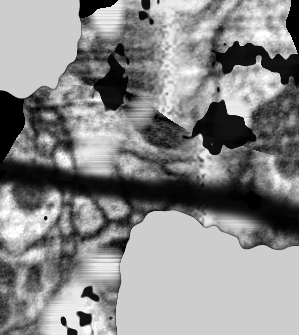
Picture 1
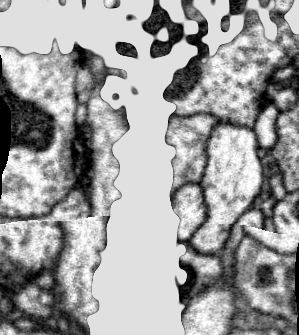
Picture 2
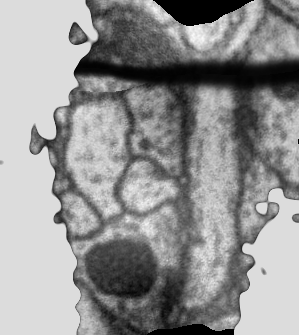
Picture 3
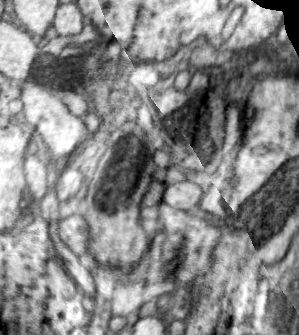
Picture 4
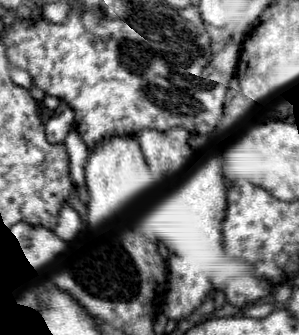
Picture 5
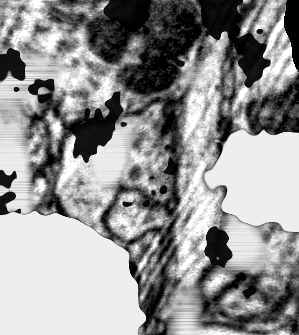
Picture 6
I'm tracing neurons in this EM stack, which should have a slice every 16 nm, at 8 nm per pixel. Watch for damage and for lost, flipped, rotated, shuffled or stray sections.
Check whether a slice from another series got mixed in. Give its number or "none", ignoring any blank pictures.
4

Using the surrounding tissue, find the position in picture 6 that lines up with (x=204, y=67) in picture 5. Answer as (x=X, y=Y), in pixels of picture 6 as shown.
(x=200, y=48)

